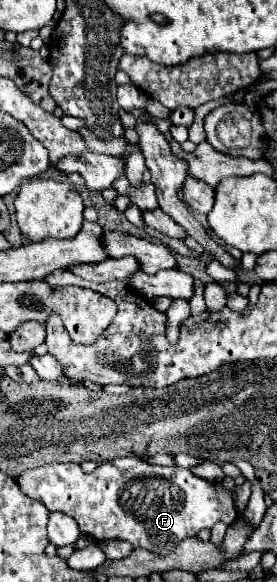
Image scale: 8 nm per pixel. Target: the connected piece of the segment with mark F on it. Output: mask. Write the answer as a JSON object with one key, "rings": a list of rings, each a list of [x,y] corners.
{"rings":[[[117,457],[113,461],[101,463],[93,473],[83,473],[75,463],[51,463],[21,473],[17,483],[25,495],[41,501],[49,511],[71,515],[83,535],[89,535],[95,541],[123,539],[133,547],[141,547],[159,555],[167,555],[179,541],[197,535],[201,529],[211,529],[217,521],[225,521],[227,525],[235,521],[233,495],[225,491],[221,483],[209,483],[183,467],[151,465],[139,457]]]}

